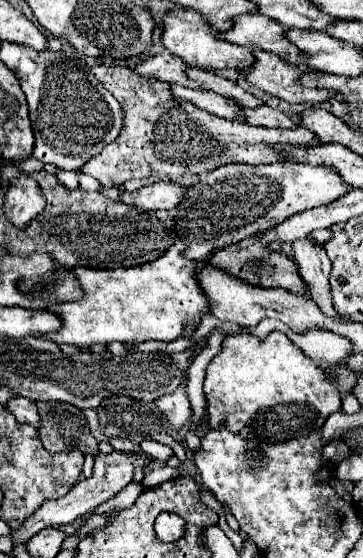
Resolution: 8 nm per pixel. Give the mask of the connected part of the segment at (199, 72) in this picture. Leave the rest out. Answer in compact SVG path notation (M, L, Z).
M190 69L188 71L190 77L194 77L196 81L200 81L206 89L222 95L222 97L228 97L228 99L234 99L238 105L242 105L244 109L258 109L262 105L262 101L254 95L250 95L248 91L244 91L240 85L236 85L234 81L228 81L220 75L214 75L210 71L204 71L204 69Z

